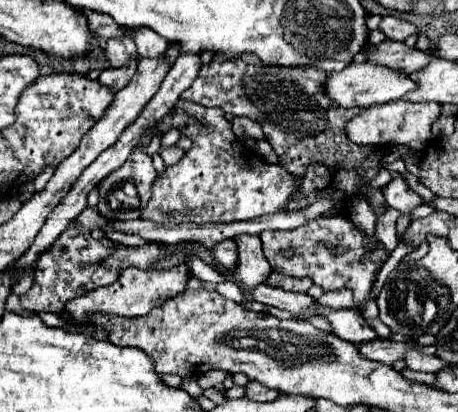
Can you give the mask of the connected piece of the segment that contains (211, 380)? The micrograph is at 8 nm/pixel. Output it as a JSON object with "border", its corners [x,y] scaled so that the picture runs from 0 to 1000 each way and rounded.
{"border":[[[474,896],[474,900],[452,900],[452,905],[443,905],[443,910],[430,920],[430,930],[434,930],[443,944],[456,944],[456,939],[469,939],[474,930],[487,930],[496,915],[504,915],[504,910]]]}

